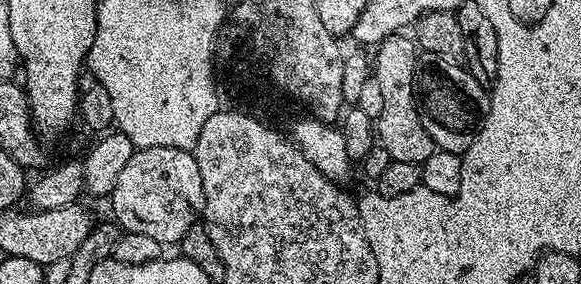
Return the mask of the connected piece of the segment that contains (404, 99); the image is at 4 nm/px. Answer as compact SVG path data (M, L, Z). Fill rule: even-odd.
M406 34L391 35L378 44L379 51L373 55L373 77L381 89L381 113L375 120L378 146L384 147L389 157L397 161L409 161L422 165L434 151L433 137L425 133L421 117L415 108L415 68L417 66L417 44Z

